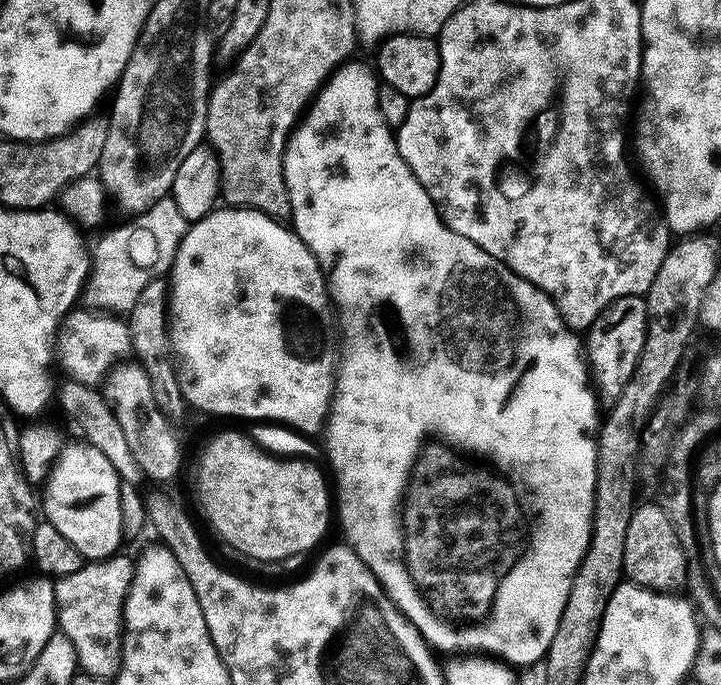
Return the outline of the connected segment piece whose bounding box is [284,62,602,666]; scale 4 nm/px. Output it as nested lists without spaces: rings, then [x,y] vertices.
[[[350,62],[350,63],[347,63],[347,64],[346,64],[346,65],[343,65],[343,66],[342,66],[342,67],[340,67],[340,68],[338,68],[338,69],[337,69],[337,70],[336,70],[336,72],[334,72],[334,73],[333,73],[333,74],[332,74],[332,76],[331,76],[331,78],[330,78],[330,79],[329,79],[329,81],[328,81],[328,82],[327,82],[327,84],[325,84],[325,85],[324,85],[324,87],[323,87],[323,88],[322,88],[322,89],[321,89],[321,90],[320,90],[320,92],[318,92],[318,93],[317,93],[317,96],[316,96],[316,98],[315,98],[315,100],[314,100],[314,101],[313,101],[313,102],[312,102],[312,104],[311,104],[311,106],[310,106],[310,109],[309,109],[309,110],[308,110],[308,111],[307,111],[307,114],[306,114],[306,115],[305,115],[305,116],[304,116],[304,117],[303,117],[303,119],[301,119],[301,121],[300,121],[300,123],[299,123],[299,124],[297,124],[297,125],[296,125],[296,127],[295,127],[295,129],[294,129],[294,131],[293,131],[293,133],[292,133],[292,135],[291,135],[291,136],[290,136],[290,137],[289,137],[289,139],[288,139],[288,147],[287,147],[287,148],[285,148],[285,149],[284,149],[284,181],[285,181],[285,182],[286,182],[286,190],[287,190],[287,191],[288,191],[288,197],[289,197],[289,198],[290,198],[290,206],[291,206],[291,207],[292,207],[292,214],[291,214],[291,217],[290,217],[290,227],[291,227],[291,229],[292,229],[292,231],[293,231],[293,232],[295,232],[295,233],[296,233],[296,237],[297,237],[297,238],[298,238],[298,239],[299,239],[299,240],[301,240],[301,241],[302,241],[302,242],[303,242],[303,243],[304,243],[304,245],[306,245],[306,246],[307,246],[307,248],[309,248],[309,249],[310,249],[310,251],[312,251],[312,253],[313,253],[313,254],[314,254],[314,258],[315,258],[315,259],[316,259],[316,260],[317,260],[317,262],[318,262],[318,263],[320,263],[320,271],[321,271],[321,272],[323,272],[323,273],[324,273],[324,275],[325,275],[325,277],[326,277],[326,283],[327,283],[327,285],[328,285],[328,290],[329,290],[329,293],[330,293],[330,295],[331,295],[331,297],[332,297],[332,302],[333,302],[333,305],[334,305],[334,308],[335,308],[335,311],[336,311],[336,312],[337,312],[337,313],[338,313],[338,324],[339,324],[339,327],[340,327],[340,328],[341,328],[341,329],[342,329],[342,359],[341,359],[341,360],[340,360],[340,361],[339,361],[339,364],[338,364],[338,377],[337,377],[337,380],[336,380],[336,387],[335,387],[335,390],[334,390],[334,401],[333,401],[333,403],[332,403],[332,407],[331,407],[331,409],[330,409],[330,417],[329,417],[329,418],[328,418],[328,420],[327,420],[327,422],[326,422],[326,433],[327,433],[327,432],[328,432],[328,460],[329,460],[329,462],[330,462],[330,463],[332,463],[332,468],[333,468],[333,470],[334,470],[334,471],[336,471],[336,484],[335,484],[335,480],[334,480],[334,488],[335,488],[335,491],[336,491],[336,488],[337,488],[337,490],[338,490],[338,491],[340,491],[340,524],[341,524],[341,526],[342,526],[342,527],[344,527],[344,532],[345,532],[345,534],[346,534],[346,535],[348,535],[348,537],[346,537],[346,540],[347,540],[347,543],[348,543],[348,544],[349,544],[349,545],[350,545],[350,546],[351,546],[351,547],[352,547],[352,548],[353,548],[353,549],[354,549],[354,551],[356,551],[356,553],[357,553],[357,554],[358,554],[358,558],[362,558],[362,562],[363,562],[363,563],[364,563],[364,565],[366,565],[366,567],[368,567],[368,569],[370,569],[370,570],[371,570],[371,572],[372,572],[372,573],[373,573],[373,574],[374,574],[374,578],[375,578],[375,579],[376,579],[376,580],[377,580],[377,582],[379,582],[379,583],[380,583],[380,586],[381,586],[381,588],[383,588],[383,589],[384,589],[384,595],[385,595],[385,596],[387,596],[387,597],[388,597],[388,599],[389,599],[389,600],[391,600],[391,601],[392,601],[392,605],[393,605],[393,607],[395,607],[395,608],[396,608],[396,609],[397,609],[397,611],[399,611],[399,612],[400,612],[400,613],[401,613],[401,615],[403,615],[403,616],[404,616],[404,617],[405,617],[405,619],[407,619],[407,620],[408,620],[408,621],[409,621],[409,623],[411,623],[411,624],[412,624],[412,627],[413,627],[413,628],[415,628],[415,629],[416,629],[416,633],[417,633],[417,634],[419,634],[419,635],[420,635],[420,636],[421,636],[421,638],[423,638],[423,639],[424,639],[424,641],[426,641],[426,643],[427,643],[427,644],[429,644],[429,646],[431,646],[431,647],[432,647],[432,648],[433,648],[433,649],[435,649],[435,651],[436,651],[436,652],[437,652],[437,653],[440,653],[440,652],[480,652],[480,651],[484,651],[484,652],[493,652],[493,654],[494,654],[494,655],[496,655],[496,656],[493,656],[493,657],[495,657],[495,659],[496,659],[496,660],[497,660],[497,661],[500,661],[500,662],[503,662],[503,663],[504,663],[504,664],[505,664],[505,665],[508,665],[508,666],[516,666],[516,665],[514,665],[514,664],[520,664],[520,665],[519,665],[519,666],[529,666],[529,665],[532,665],[532,664],[538,664],[538,663],[541,663],[541,661],[543,661],[543,660],[544,660],[544,659],[545,659],[545,657],[547,657],[547,655],[548,655],[548,651],[549,651],[549,650],[550,650],[550,642],[554,642],[554,634],[558,634],[558,624],[559,624],[559,623],[560,623],[560,622],[562,622],[562,612],[563,612],[563,611],[564,611],[564,610],[566,610],[566,602],[567,602],[567,601],[568,601],[568,599],[569,599],[569,598],[570,598],[570,592],[571,592],[571,590],[572,590],[572,580],[573,580],[573,579],[574,579],[574,578],[575,578],[575,577],[576,577],[576,572],[577,572],[577,570],[579,570],[579,569],[580,569],[580,563],[581,563],[581,562],[582,562],[582,560],[583,560],[583,558],[584,558],[584,555],[585,555],[585,554],[586,554],[586,552],[587,552],[587,550],[588,550],[588,547],[589,547],[589,546],[590,546],[590,540],[591,540],[591,538],[592,538],[592,519],[593,519],[593,518],[594,518],[594,516],[595,516],[595,514],[596,514],[596,477],[597,477],[597,473],[598,473],[598,465],[599,465],[599,463],[600,463],[600,445],[599,445],[599,443],[598,443],[598,433],[599,433],[599,432],[600,432],[600,431],[601,431],[601,428],[602,428],[602,410],[601,410],[601,414],[600,414],[600,404],[599,404],[599,402],[598,402],[598,401],[596,401],[596,394],[597,394],[597,396],[598,396],[598,392],[597,392],[597,389],[596,389],[596,388],[595,388],[595,387],[594,387],[594,384],[593,384],[593,381],[592,381],[592,380],[591,380],[591,379],[590,379],[590,364],[589,364],[589,361],[588,361],[588,360],[587,360],[587,359],[586,359],[586,348],[585,348],[585,345],[584,345],[584,344],[583,344],[583,343],[582,343],[582,340],[581,340],[581,337],[580,337],[580,340],[579,340],[579,338],[578,338],[578,337],[576,337],[576,336],[579,336],[579,335],[577,335],[577,333],[576,333],[576,332],[575,332],[575,331],[573,331],[573,329],[571,329],[571,328],[569,328],[569,326],[568,326],[568,324],[567,324],[567,322],[565,322],[565,321],[564,321],[564,319],[563,319],[563,318],[561,318],[561,317],[560,317],[560,309],[559,309],[559,308],[557,308],[557,307],[556,307],[556,303],[555,303],[555,302],[553,302],[553,301],[552,301],[552,299],[551,299],[551,298],[549,298],[549,296],[548,296],[548,295],[546,295],[546,293],[544,293],[544,292],[543,292],[543,290],[541,290],[541,289],[540,289],[540,288],[535,288],[535,286],[533,286],[533,285],[532,285],[532,284],[531,284],[531,283],[530,283],[530,282],[526,282],[526,281],[525,281],[525,280],[524,280],[524,279],[523,279],[523,278],[522,278],[522,277],[521,277],[521,276],[519,276],[519,275],[518,275],[518,274],[514,274],[514,273],[513,273],[513,272],[512,272],[512,271],[510,271],[510,269],[508,269],[508,267],[506,267],[506,265],[505,265],[505,264],[502,264],[502,263],[500,263],[500,261],[499,261],[499,260],[496,260],[496,259],[495,259],[495,258],[493,258],[493,257],[492,257],[492,256],[491,256],[491,255],[490,255],[490,254],[486,254],[486,250],[482,250],[482,249],[481,249],[481,248],[479,248],[479,247],[478,247],[478,245],[477,245],[477,244],[475,244],[475,243],[474,243],[474,242],[470,242],[470,238],[462,238],[462,234],[458,234],[458,233],[457,233],[457,232],[455,232],[455,231],[454,231],[454,230],[453,230],[453,229],[452,229],[452,228],[449,228],[449,227],[448,227],[448,225],[447,225],[447,224],[445,224],[445,222],[444,222],[444,219],[442,219],[442,217],[441,217],[441,216],[440,216],[440,212],[439,212],[439,211],[438,211],[438,209],[437,209],[437,208],[436,208],[436,203],[434,203],[434,201],[432,201],[432,199],[431,199],[431,198],[430,198],[430,194],[426,194],[426,190],[425,190],[425,189],[424,189],[424,188],[423,188],[423,186],[421,186],[421,185],[420,185],[420,183],[419,183],[419,182],[418,182],[418,178],[414,178],[414,174],[413,174],[413,173],[412,173],[412,171],[411,171],[411,170],[410,170],[410,166],[406,166],[406,162],[405,162],[405,161],[404,161],[404,159],[403,159],[403,158],[402,158],[402,154],[401,154],[401,153],[400,153],[400,151],[399,151],[399,150],[398,150],[398,146],[397,146],[397,145],[396,145],[396,138],[395,138],[395,135],[394,135],[394,132],[393,132],[393,129],[391,129],[391,128],[389,128],[389,126],[388,126],[388,124],[387,124],[387,122],[385,122],[385,121],[384,121],[384,119],[383,119],[383,118],[382,118],[382,110],[378,110],[378,90],[379,90],[379,89],[380,89],[380,84],[379,84],[379,83],[378,83],[378,76],[377,76],[377,73],[376,73],[376,72],[375,72],[375,71],[373,71],[373,69],[372,69],[372,68],[371,68],[371,67],[369,67],[369,65],[368,65],[368,68],[369,68],[369,69],[368,69],[368,68],[367,68],[367,66],[366,66],[366,65],[364,65],[364,64],[352,64],[352,63],[353,63],[353,62]]]

